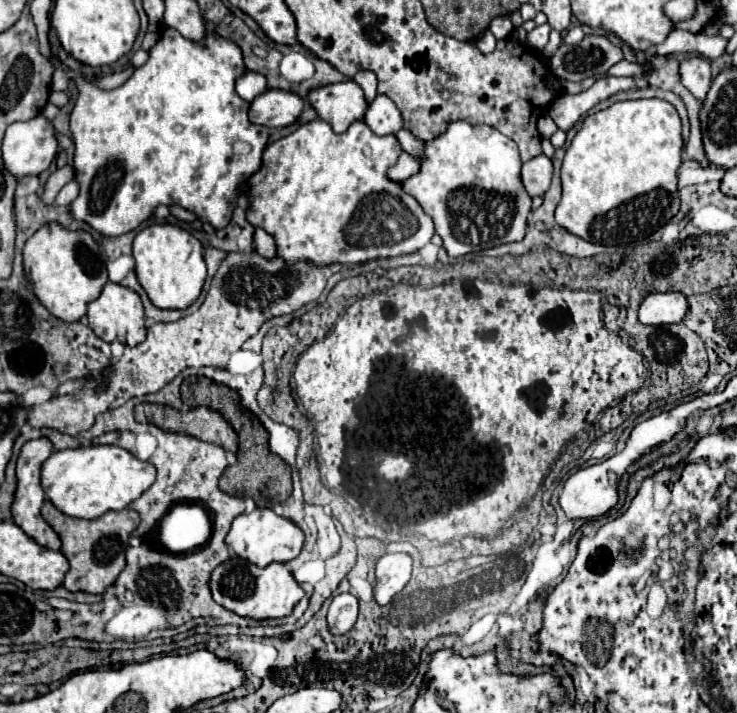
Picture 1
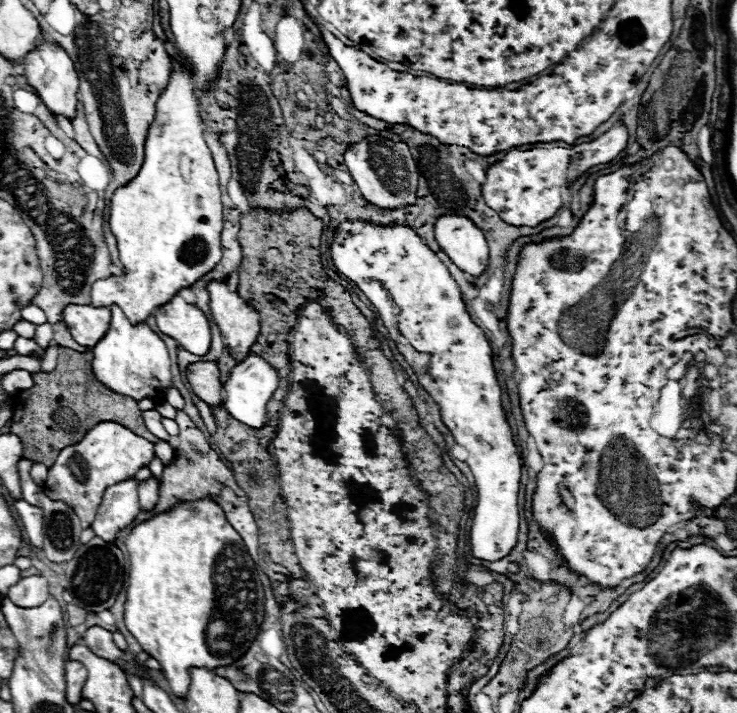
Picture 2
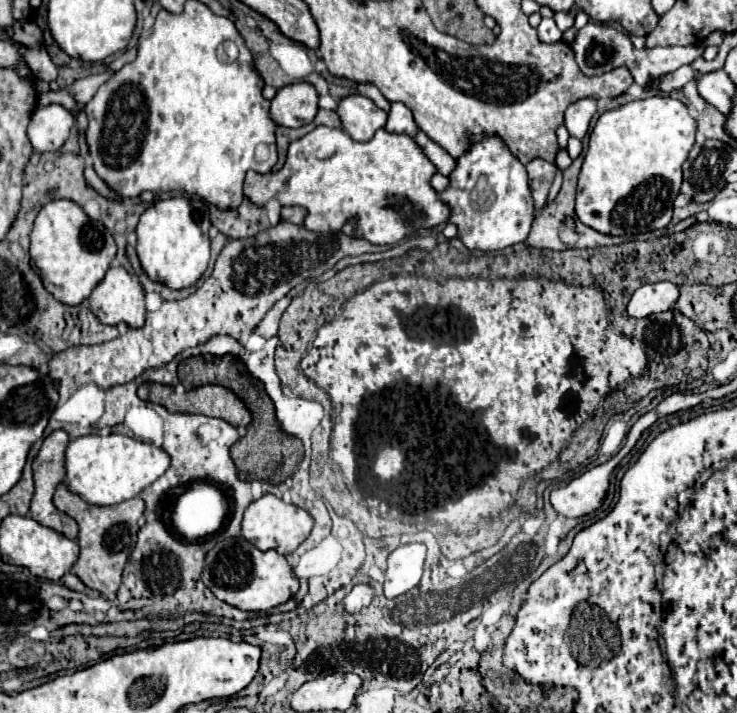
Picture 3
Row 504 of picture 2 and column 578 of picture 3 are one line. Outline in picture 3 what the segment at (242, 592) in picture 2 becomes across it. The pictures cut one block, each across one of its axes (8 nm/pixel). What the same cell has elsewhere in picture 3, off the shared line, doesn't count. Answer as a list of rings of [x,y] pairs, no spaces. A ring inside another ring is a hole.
[[[652,96],[628,102],[600,114],[594,130],[590,132],[588,150],[578,176],[578,194],[574,204],[576,218],[596,232],[610,236],[638,236],[668,226],[672,220],[672,202],[682,184],[682,164],[694,146],[694,136],[696,120],[680,100],[670,96]]]

